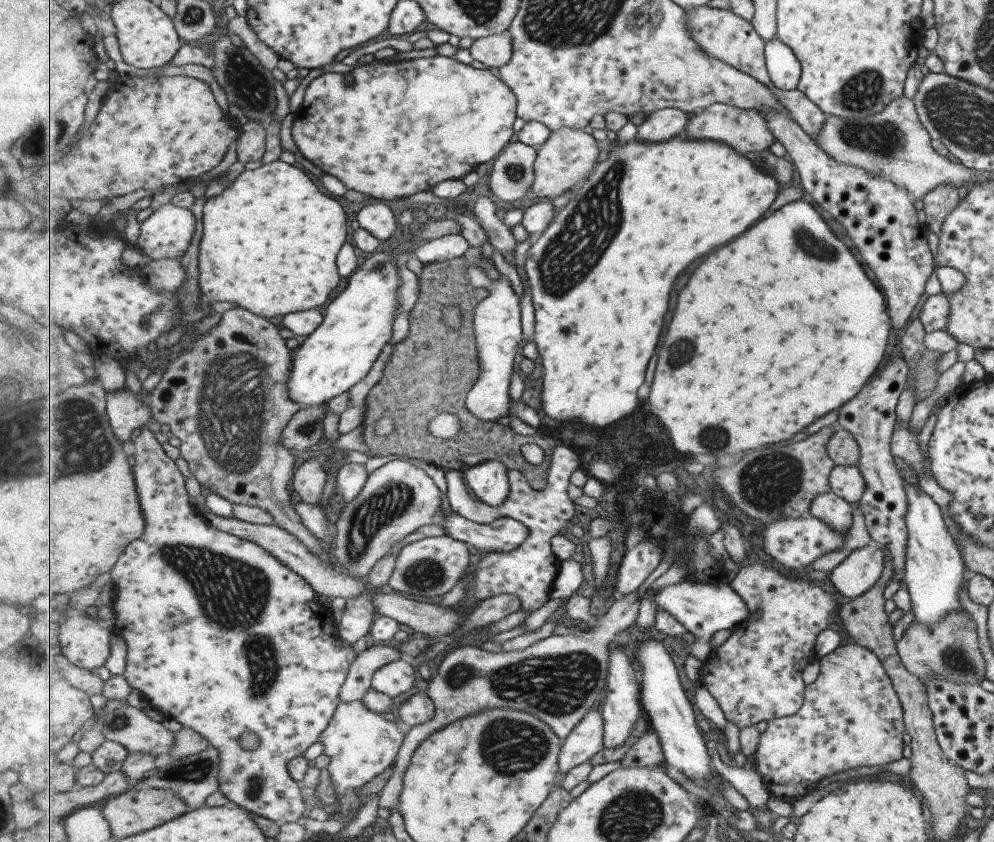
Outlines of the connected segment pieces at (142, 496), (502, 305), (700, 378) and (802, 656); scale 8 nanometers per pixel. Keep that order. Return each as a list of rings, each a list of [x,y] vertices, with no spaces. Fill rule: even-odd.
[[[141,428],[140,435],[133,443],[136,448],[132,455],[134,480],[138,489],[138,498],[142,506],[142,512],[145,516],[146,528],[143,537],[136,539],[126,549],[126,552],[123,552],[118,564],[111,571],[111,582],[118,588],[118,598],[114,604],[116,620],[109,620],[109,622],[102,620],[102,622],[105,628],[118,630],[119,634],[126,641],[128,645],[128,664],[124,675],[112,674],[108,680],[104,681],[105,690],[103,690],[102,696],[106,700],[123,702],[127,701],[133,693],[133,689],[138,689],[148,698],[153,708],[165,714],[167,718],[177,720],[182,726],[199,732],[220,753],[221,762],[218,777],[220,791],[229,800],[230,804],[242,807],[249,814],[254,813],[273,820],[280,826],[288,823],[300,823],[305,818],[309,806],[307,801],[303,800],[303,796],[301,796],[301,784],[291,777],[289,770],[290,761],[296,757],[303,756],[307,752],[307,748],[311,748],[319,740],[321,732],[334,719],[339,704],[342,703],[340,693],[342,692],[343,684],[346,683],[351,668],[361,653],[355,649],[353,644],[343,644],[341,642],[342,638],[338,634],[339,626],[337,620],[333,617],[332,610],[319,600],[314,586],[305,577],[288,568],[273,553],[269,553],[261,545],[216,528],[214,525],[211,525],[211,522],[205,515],[195,512],[195,508],[191,504],[191,498],[189,498],[189,490],[185,486],[183,474],[179,472],[177,464],[167,455],[165,448],[161,446],[161,442],[155,438],[155,434],[149,428]],[[217,596],[221,598],[219,602],[229,600],[229,604],[227,604],[229,612],[231,612],[231,604],[233,604],[235,614],[231,618],[227,618],[225,614],[215,616],[215,608],[213,606],[217,602]],[[251,731],[257,735],[259,745],[253,748],[252,751],[249,751],[243,746],[241,738],[245,734],[251,734]]]
[[[503,277],[493,281],[490,287],[491,295],[481,304],[476,304],[473,309],[474,330],[480,364],[479,378],[474,388],[468,393],[467,407],[479,419],[492,420],[507,417],[511,412],[511,378],[515,373],[515,356],[519,354],[519,346],[523,341],[523,328],[521,328],[521,308],[519,296],[511,288],[511,284]]]
[[[801,198],[791,202],[774,211],[761,222],[763,224],[755,224],[755,228],[751,228],[747,236],[741,236],[739,240],[727,244],[727,248],[715,252],[697,268],[689,284],[679,294],[679,302],[667,332],[667,340],[663,342],[661,356],[657,360],[659,366],[651,386],[648,408],[651,415],[655,414],[655,417],[665,424],[673,448],[687,458],[711,454],[716,460],[723,456],[735,456],[763,446],[771,446],[771,444],[787,443],[787,440],[803,432],[813,420],[849,403],[875,372],[885,352],[890,321],[882,294],[867,280],[867,276],[863,274],[861,266],[855,262],[851,252],[829,232],[825,222],[807,204],[807,200]]]
[[[767,564],[741,565],[738,575],[729,584],[744,599],[749,610],[745,622],[732,631],[732,635],[716,650],[715,656],[705,662],[698,684],[704,685],[717,700],[726,718],[741,728],[777,718],[795,715],[806,700],[807,686],[803,685],[803,669],[813,662],[813,646],[817,632],[829,629],[831,620],[837,616],[837,604],[829,592],[815,586],[807,576],[789,572],[789,576]]]

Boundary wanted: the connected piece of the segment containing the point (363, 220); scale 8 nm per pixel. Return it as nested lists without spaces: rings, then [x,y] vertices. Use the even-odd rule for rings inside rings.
[[[385,202],[367,204],[356,216],[356,220],[364,230],[373,234],[380,242],[389,240],[397,232],[397,216]]]

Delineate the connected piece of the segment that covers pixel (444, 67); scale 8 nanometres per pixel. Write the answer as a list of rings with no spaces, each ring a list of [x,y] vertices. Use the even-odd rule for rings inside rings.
[[[433,56],[418,60],[407,60],[393,64],[372,62],[364,66],[356,65],[349,74],[323,73],[315,78],[307,88],[304,104],[296,115],[292,116],[294,126],[293,135],[299,151],[311,160],[311,163],[321,169],[325,174],[336,177],[348,189],[364,193],[369,197],[380,200],[399,200],[403,196],[411,196],[417,192],[431,191],[434,186],[444,180],[465,179],[465,176],[474,172],[480,164],[487,164],[498,159],[510,144],[515,134],[515,120],[518,118],[518,98],[507,87],[502,79],[483,68],[461,64],[455,58]]]

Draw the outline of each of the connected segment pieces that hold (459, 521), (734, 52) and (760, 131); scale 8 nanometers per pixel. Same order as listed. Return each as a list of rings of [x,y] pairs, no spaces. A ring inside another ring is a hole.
[[[453,508],[450,514],[439,514],[436,523],[442,525],[446,535],[482,552],[493,549],[510,552],[524,544],[530,536],[528,527],[513,518],[499,519],[491,525],[479,525],[454,512]]]
[[[703,6],[694,10],[695,12],[691,12],[690,16],[688,16],[688,21],[692,26],[696,41],[704,48],[704,51],[709,53],[710,56],[718,57],[720,60],[726,61],[730,66],[759,80],[777,97],[780,89],[776,88],[771,81],[766,64],[767,43],[757,33],[752,22],[739,18],[731,10],[716,10],[711,8],[711,6]]]
[[[716,103],[701,113],[691,115],[689,121],[681,135],[685,139],[727,144],[745,156],[769,151],[777,142],[777,138],[768,128],[767,120],[764,120],[763,114],[757,109],[741,109],[726,103]]]

